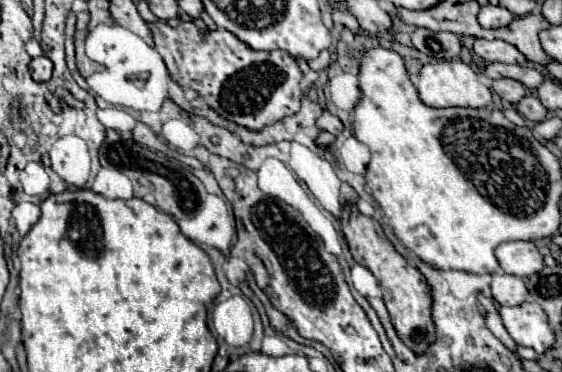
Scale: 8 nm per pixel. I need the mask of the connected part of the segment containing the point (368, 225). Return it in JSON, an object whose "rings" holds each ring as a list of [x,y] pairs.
{"rings":[[[345,205],[343,207],[343,217],[341,217],[341,229],[347,237],[349,251],[353,259],[359,265],[365,265],[379,281],[383,289],[383,301],[389,309],[391,323],[397,329],[397,335],[403,339],[405,345],[411,347],[423,347],[433,343],[435,331],[431,323],[431,305],[433,305],[433,295],[429,291],[429,283],[423,277],[423,273],[417,267],[411,267],[403,255],[399,255],[393,247],[393,243],[385,237],[381,231],[381,225],[359,213],[355,205]]]}

